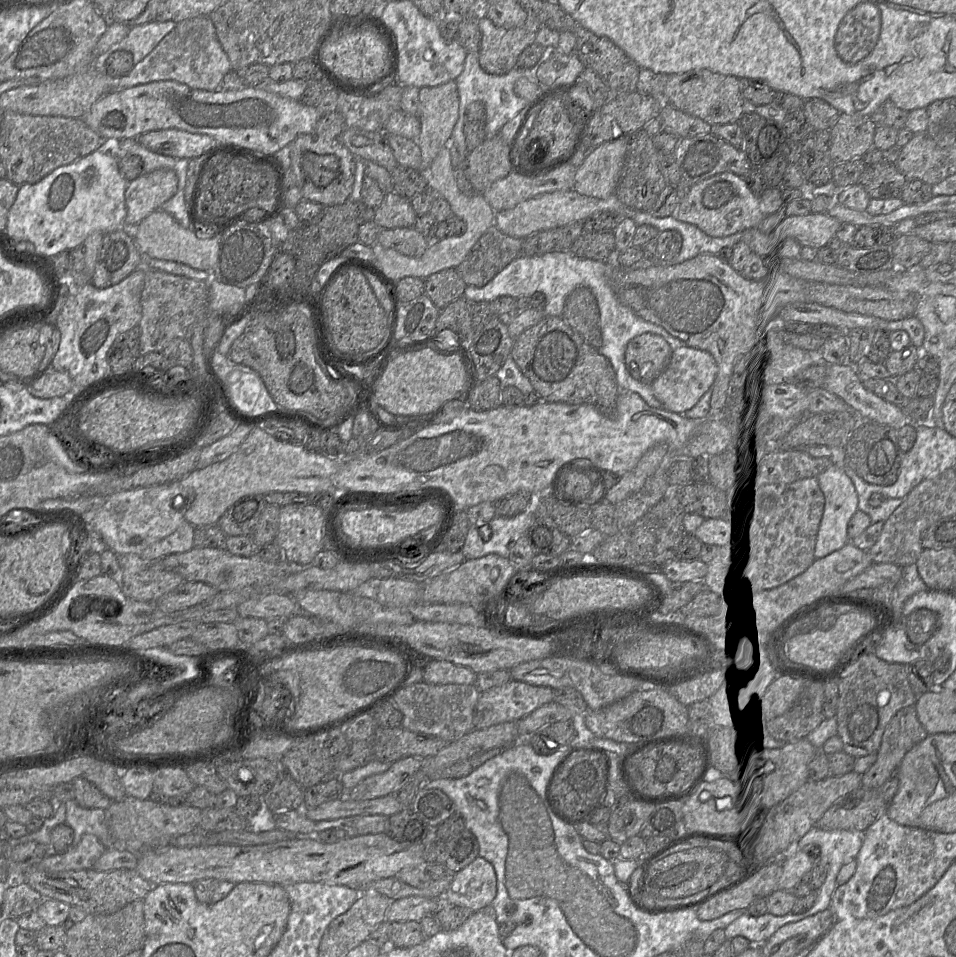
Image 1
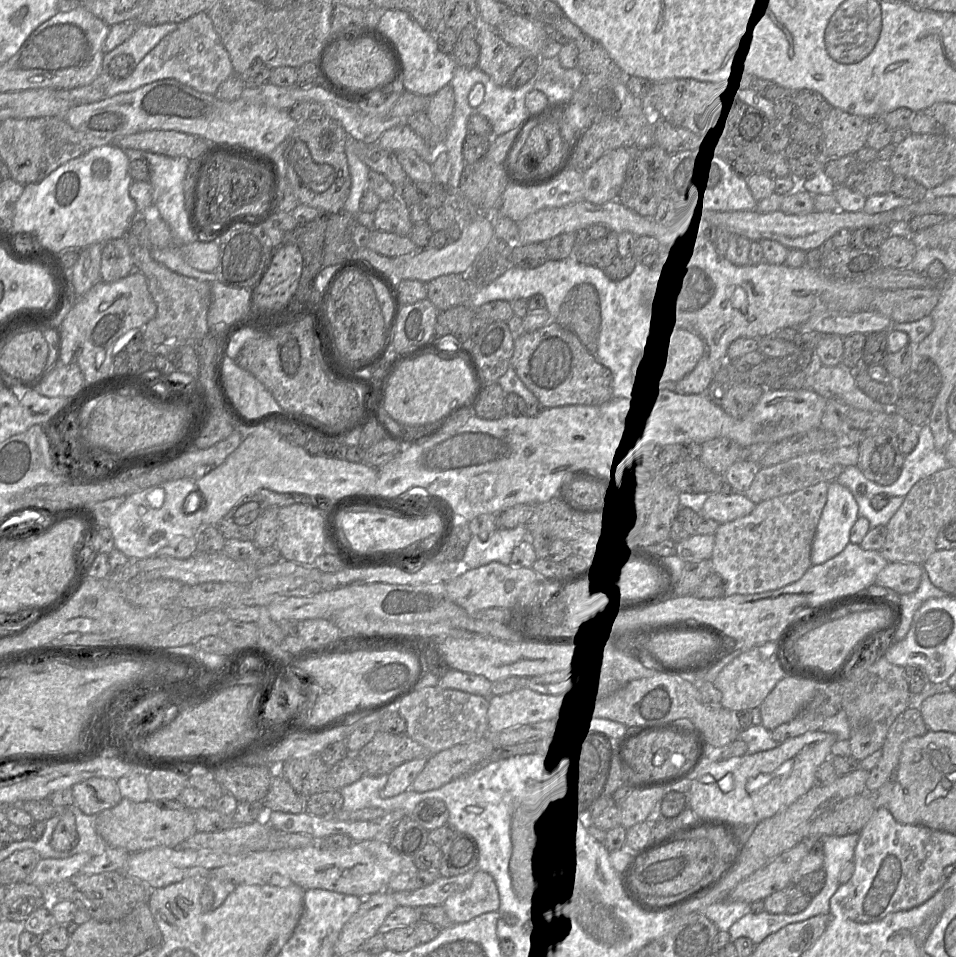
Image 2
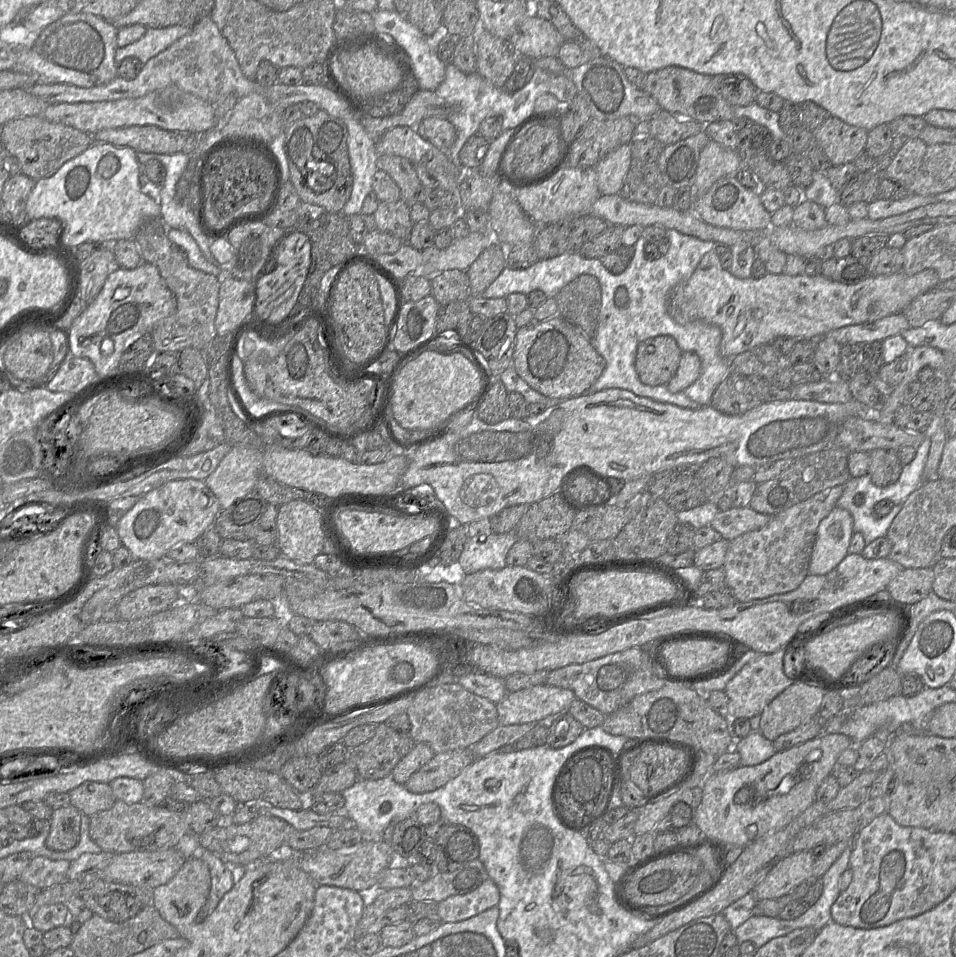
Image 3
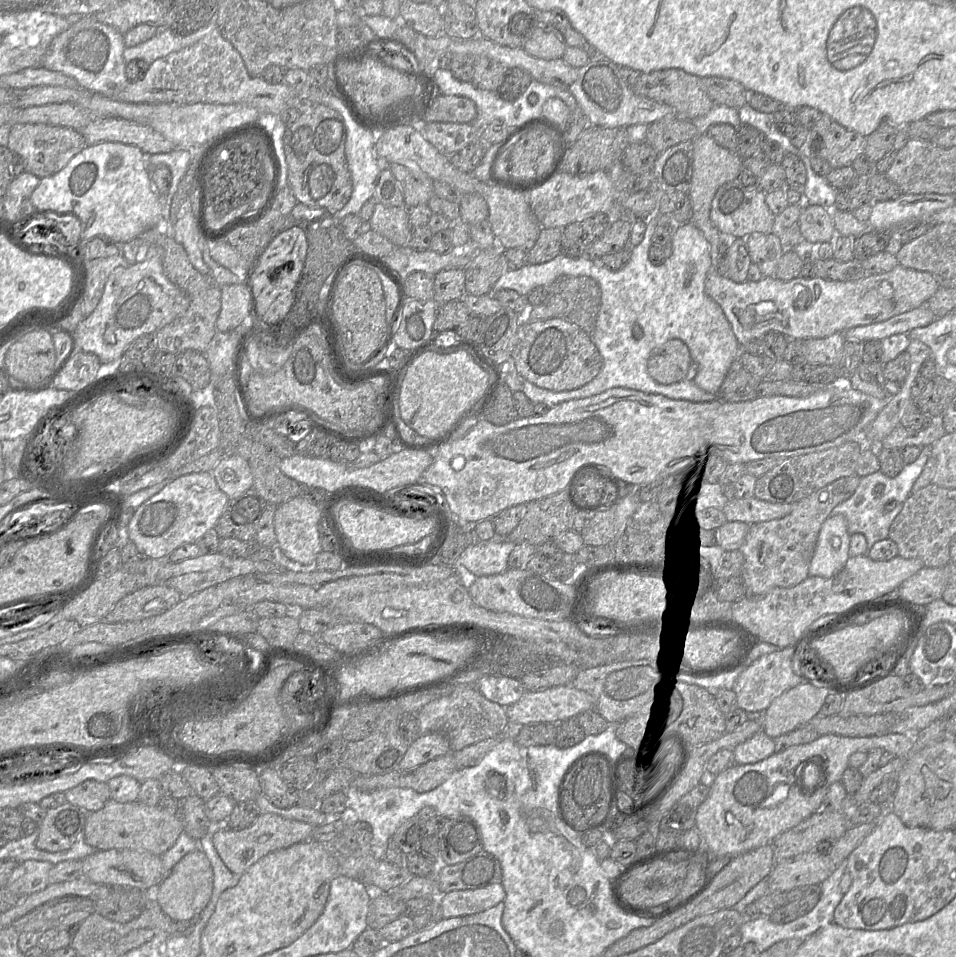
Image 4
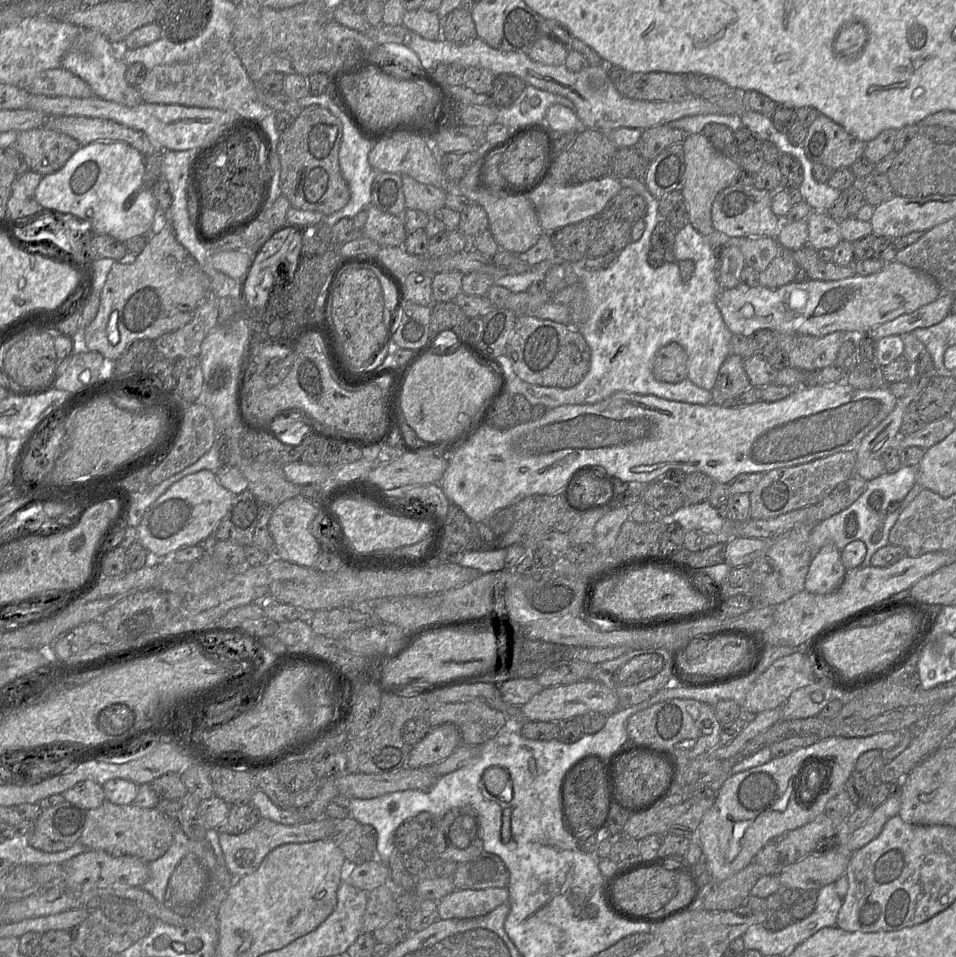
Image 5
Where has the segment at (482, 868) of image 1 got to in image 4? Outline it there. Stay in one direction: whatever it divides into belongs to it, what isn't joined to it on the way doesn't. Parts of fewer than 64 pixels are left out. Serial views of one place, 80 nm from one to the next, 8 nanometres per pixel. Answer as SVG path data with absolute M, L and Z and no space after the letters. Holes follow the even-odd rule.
M499 883L474 890L448 892L439 896L439 905L442 918L448 919L486 911L504 900L505 890Z

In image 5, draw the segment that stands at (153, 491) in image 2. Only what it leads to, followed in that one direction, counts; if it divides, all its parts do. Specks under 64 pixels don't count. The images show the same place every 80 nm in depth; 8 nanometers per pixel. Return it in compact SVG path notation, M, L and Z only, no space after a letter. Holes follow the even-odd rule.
M200 470L198 472L189 474L183 477L181 480L172 484L167 491L162 494L155 502L153 502L148 509L145 511L139 525L136 527L137 530L137 540L149 551L152 560L161 560L161 559L169 559L170 556L180 549L181 547L185 546L193 546L202 541L203 539L207 538L211 535L223 517L226 515L228 509L232 504L234 494L224 488L218 481L216 474L214 471L211 470Z

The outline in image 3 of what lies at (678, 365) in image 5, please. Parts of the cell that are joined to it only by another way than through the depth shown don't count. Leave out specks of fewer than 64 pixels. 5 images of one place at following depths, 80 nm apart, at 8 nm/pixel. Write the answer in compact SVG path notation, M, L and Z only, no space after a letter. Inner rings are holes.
M671 336L649 338L638 345L635 369L640 381L649 386L667 385L679 367L683 351Z

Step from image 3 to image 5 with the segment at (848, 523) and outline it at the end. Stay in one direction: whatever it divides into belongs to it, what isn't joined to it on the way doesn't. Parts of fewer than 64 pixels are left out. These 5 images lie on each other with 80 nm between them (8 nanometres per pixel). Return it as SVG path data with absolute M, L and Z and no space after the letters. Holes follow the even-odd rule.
M826 545L815 552L810 562L804 590L812 594L830 594L842 584L845 573L841 551L834 545Z

